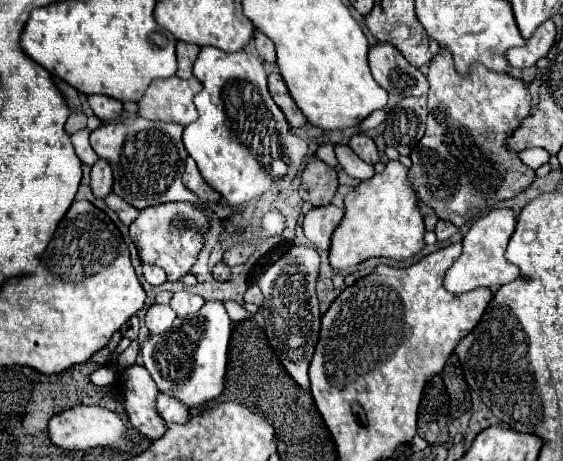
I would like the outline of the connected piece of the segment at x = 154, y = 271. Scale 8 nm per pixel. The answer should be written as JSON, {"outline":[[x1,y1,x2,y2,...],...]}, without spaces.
{"outline":[[143,264,143,276,149,284,153,286,161,286,167,282,167,276,165,272,159,268,159,266,151,266,151,264]]}

